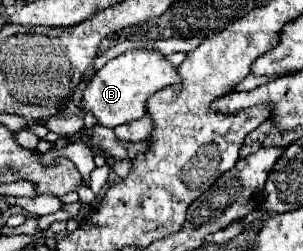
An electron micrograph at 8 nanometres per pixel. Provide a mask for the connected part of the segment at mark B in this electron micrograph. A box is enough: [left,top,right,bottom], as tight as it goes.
[82,48,180,128]

